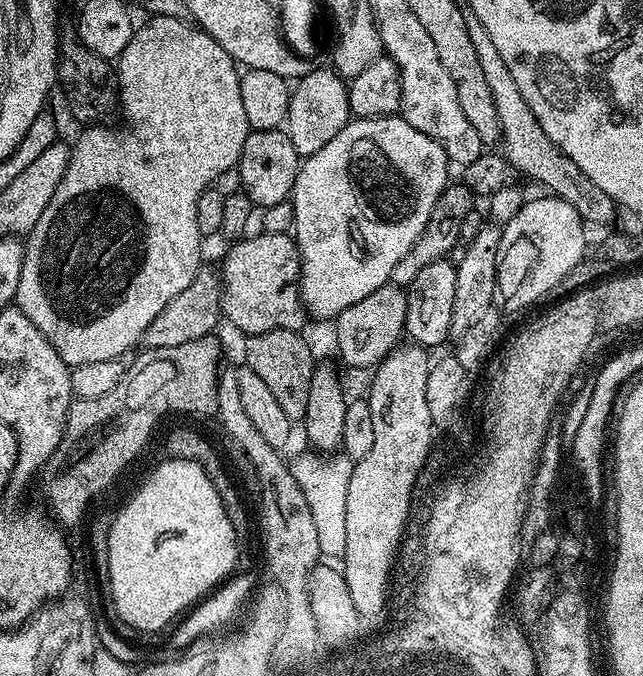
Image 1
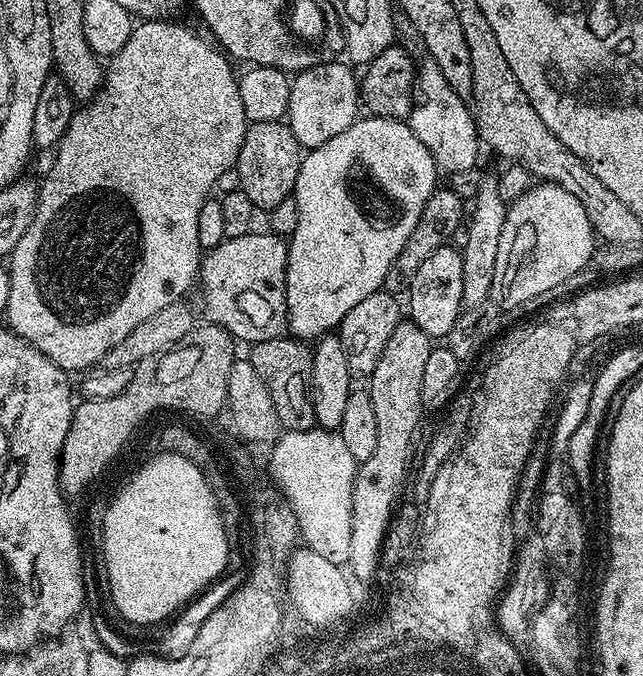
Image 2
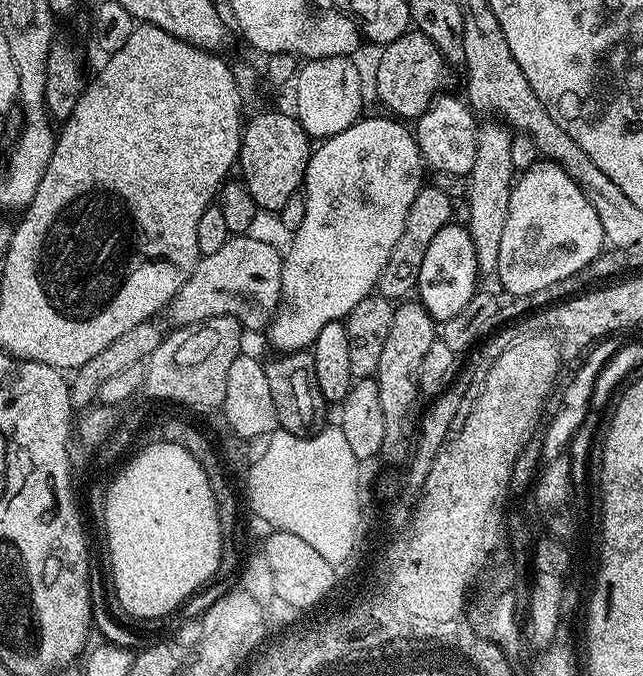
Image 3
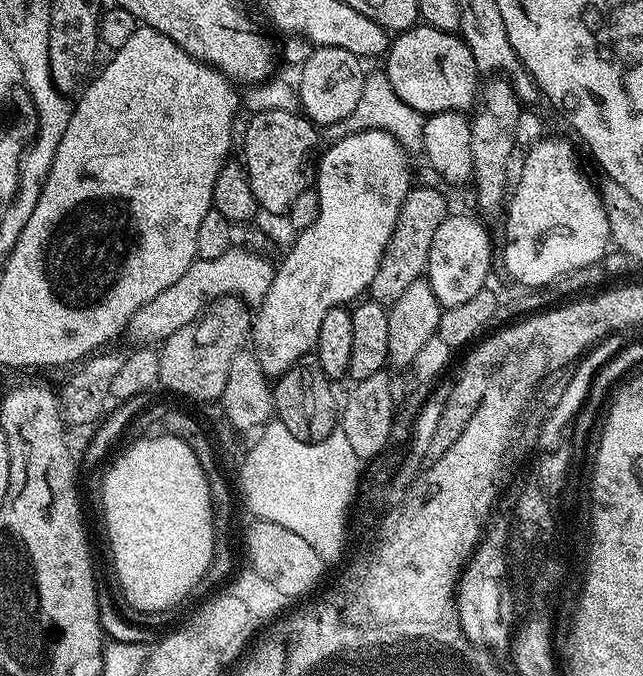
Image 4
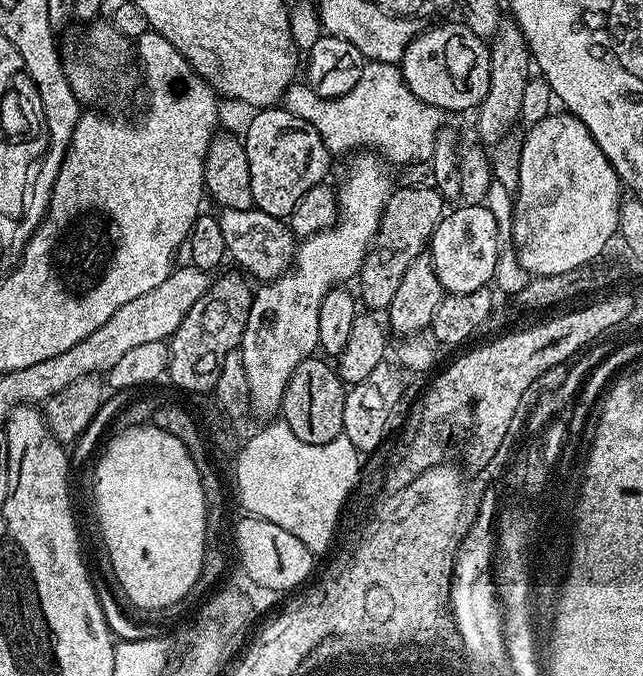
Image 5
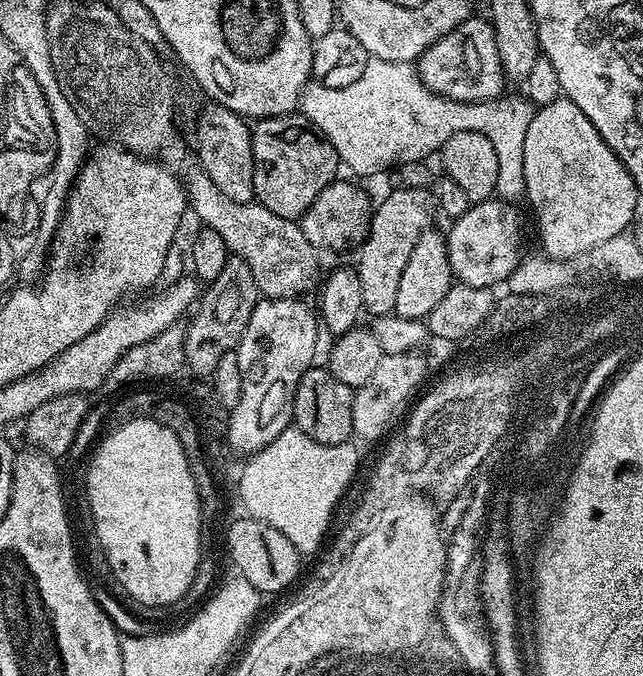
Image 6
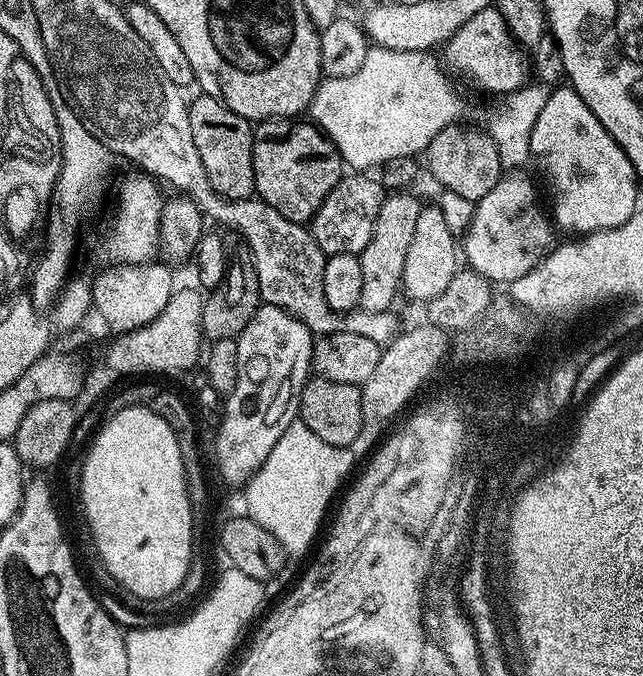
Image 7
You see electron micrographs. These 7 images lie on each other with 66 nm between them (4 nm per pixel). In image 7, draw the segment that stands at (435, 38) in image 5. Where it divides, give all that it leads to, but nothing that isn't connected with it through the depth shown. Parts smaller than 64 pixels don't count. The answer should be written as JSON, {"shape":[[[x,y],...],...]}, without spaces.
{"shape":[[[489,6],[474,14],[474,18],[470,18],[470,22],[466,22],[466,26],[459,28],[443,45],[442,64],[453,77],[461,76],[477,84],[484,92],[509,94],[529,83],[530,64],[526,56],[524,60],[523,54],[500,11],[495,6]]]}

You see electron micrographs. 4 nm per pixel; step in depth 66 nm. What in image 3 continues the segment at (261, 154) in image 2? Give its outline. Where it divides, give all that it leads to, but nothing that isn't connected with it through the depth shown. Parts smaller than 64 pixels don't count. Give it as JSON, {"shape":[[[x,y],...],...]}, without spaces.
{"shape":[[[260,112],[252,121],[245,123],[240,137],[240,159],[238,172],[241,172],[242,183],[248,188],[250,198],[254,198],[257,209],[264,208],[272,214],[279,213],[281,208],[290,202],[290,198],[301,191],[308,159],[312,157],[313,141],[299,124],[295,115],[284,112]]]}

